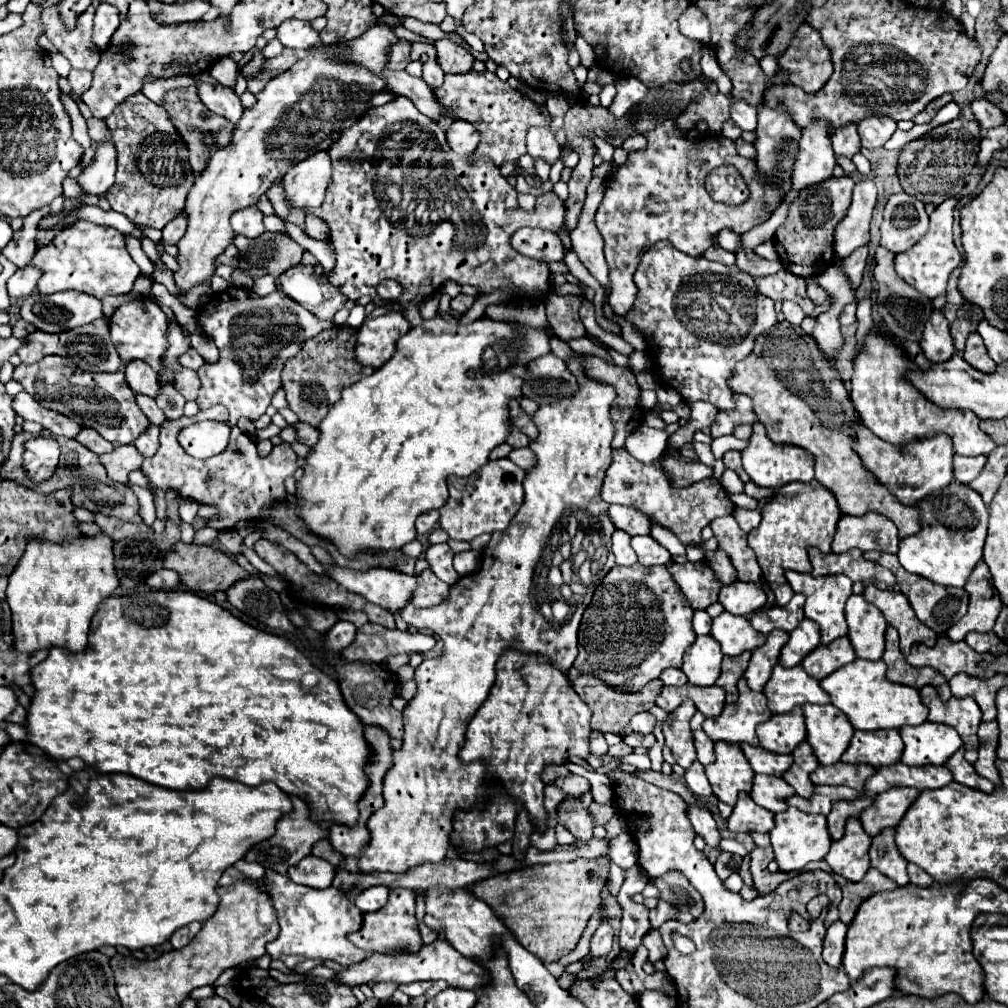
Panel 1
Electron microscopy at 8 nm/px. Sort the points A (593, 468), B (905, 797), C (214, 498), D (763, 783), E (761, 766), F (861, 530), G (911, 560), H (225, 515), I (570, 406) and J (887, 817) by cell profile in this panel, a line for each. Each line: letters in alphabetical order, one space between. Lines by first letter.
A I
B J
C H
D
E
F
G

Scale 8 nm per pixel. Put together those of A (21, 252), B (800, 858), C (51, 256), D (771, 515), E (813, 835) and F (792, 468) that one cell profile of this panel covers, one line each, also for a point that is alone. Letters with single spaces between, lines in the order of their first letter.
A
B E
C
D
F

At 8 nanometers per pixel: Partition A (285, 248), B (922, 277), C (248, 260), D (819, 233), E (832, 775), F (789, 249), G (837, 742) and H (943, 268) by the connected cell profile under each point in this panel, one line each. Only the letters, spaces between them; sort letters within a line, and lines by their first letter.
A C
B H
D F
E
G

